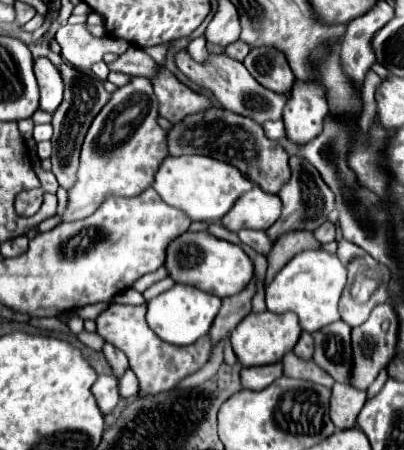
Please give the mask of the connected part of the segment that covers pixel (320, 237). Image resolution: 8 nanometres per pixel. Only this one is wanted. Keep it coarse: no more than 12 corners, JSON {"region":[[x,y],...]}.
{"region":[[324,222],[314,230],[320,244],[332,242],[336,230],[332,222]]}

